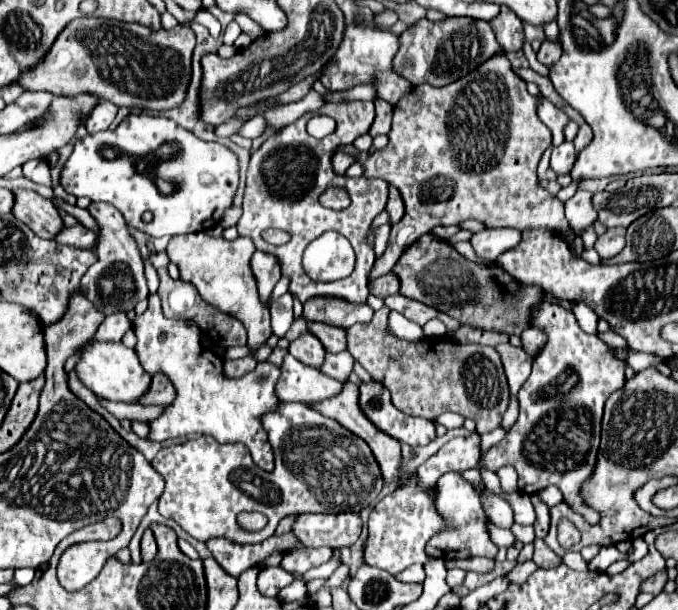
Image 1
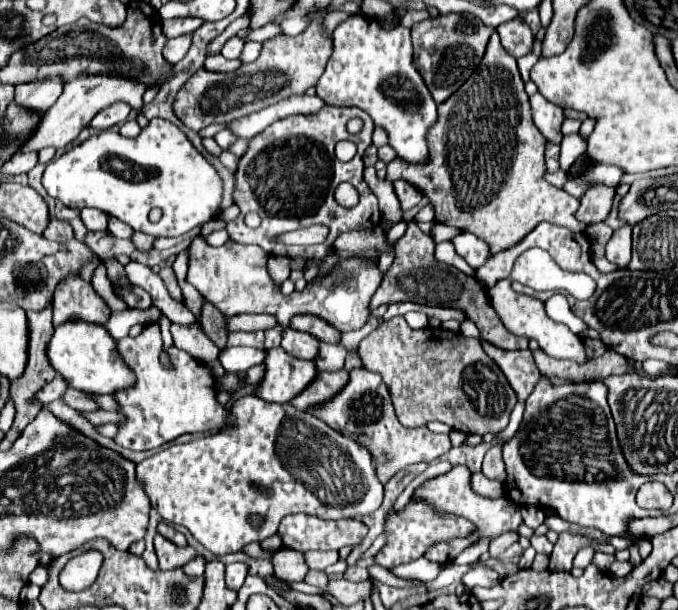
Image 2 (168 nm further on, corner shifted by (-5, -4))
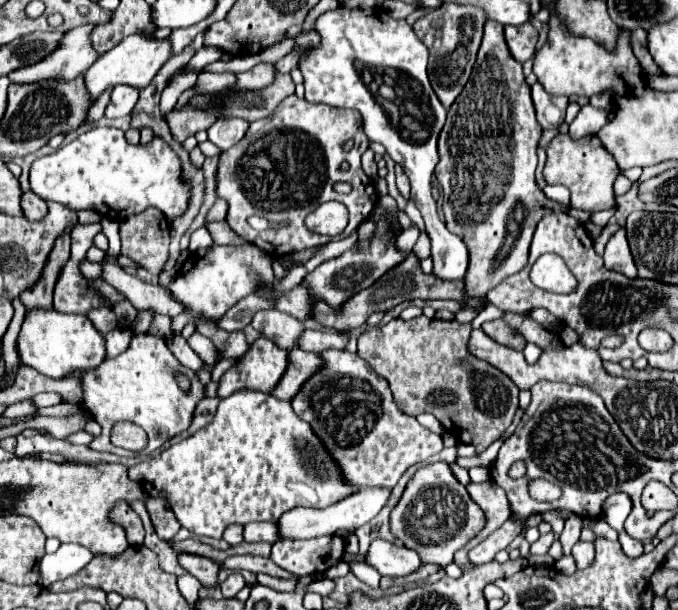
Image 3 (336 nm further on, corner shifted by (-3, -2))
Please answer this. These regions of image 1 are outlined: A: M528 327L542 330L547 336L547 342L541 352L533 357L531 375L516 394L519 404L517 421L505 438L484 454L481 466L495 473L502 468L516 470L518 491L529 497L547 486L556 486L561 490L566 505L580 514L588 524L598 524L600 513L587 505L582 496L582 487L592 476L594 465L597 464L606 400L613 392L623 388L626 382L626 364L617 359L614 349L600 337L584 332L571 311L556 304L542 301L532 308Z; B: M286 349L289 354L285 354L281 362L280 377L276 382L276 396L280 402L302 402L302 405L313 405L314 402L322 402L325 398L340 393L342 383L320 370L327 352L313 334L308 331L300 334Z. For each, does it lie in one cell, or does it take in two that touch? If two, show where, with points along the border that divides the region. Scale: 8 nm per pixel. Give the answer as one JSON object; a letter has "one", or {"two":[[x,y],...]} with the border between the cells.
{"A":"one","B":{"two":[[289,354],[305,364],[319,369]]}}

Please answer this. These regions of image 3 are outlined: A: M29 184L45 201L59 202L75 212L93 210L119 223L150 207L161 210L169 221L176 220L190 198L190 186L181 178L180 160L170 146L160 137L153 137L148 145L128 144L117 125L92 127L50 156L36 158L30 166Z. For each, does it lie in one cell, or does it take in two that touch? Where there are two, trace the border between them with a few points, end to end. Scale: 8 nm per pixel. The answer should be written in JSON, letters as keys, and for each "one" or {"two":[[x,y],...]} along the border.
{"A":"one"}

